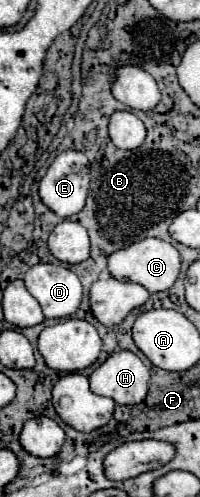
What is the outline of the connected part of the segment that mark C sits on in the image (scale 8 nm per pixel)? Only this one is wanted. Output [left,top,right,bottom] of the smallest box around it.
[109,238,181,292]

